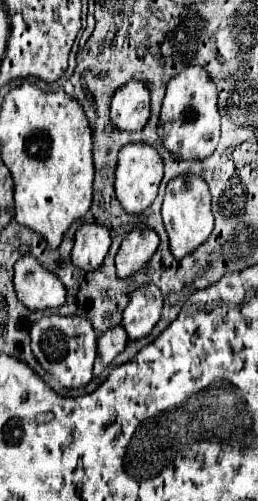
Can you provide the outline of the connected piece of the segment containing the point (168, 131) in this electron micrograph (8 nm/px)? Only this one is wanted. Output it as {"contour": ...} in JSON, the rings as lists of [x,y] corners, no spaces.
{"contour":[[[186,68],[170,80],[160,110],[158,132],[162,136],[162,146],[170,154],[178,156],[178,160],[206,160],[212,156],[212,150],[216,150],[220,140],[220,114],[216,108],[216,96],[216,84],[202,68]]]}

